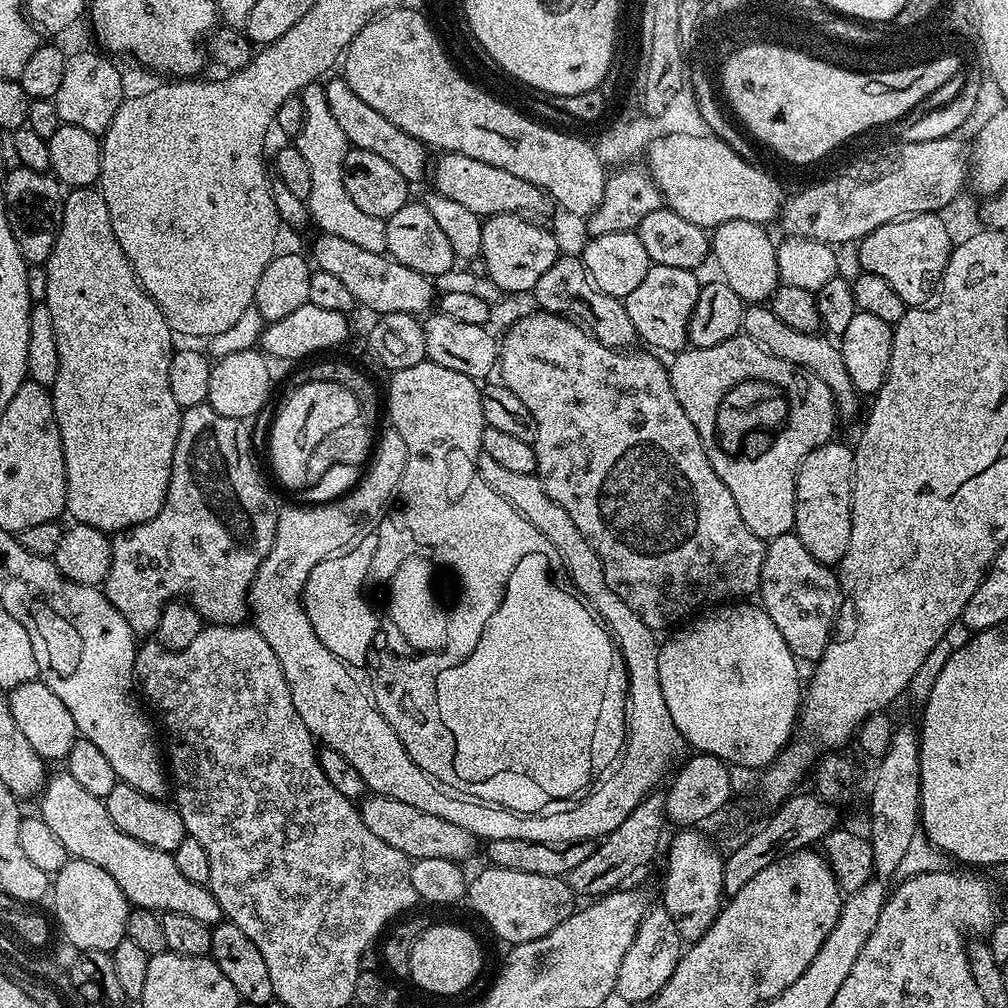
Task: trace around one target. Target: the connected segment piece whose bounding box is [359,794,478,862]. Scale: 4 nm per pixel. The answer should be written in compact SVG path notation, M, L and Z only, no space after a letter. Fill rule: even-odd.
M375 794L363 797L359 805L362 822L366 822L366 830L370 830L377 838L382 838L386 846L394 846L394 850L402 850L409 860L422 858L446 858L457 862L465 862L476 852L478 841L470 830L457 826L455 822L446 822L435 814L425 814L414 806L406 806L406 802L398 802L398 798L386 798Z

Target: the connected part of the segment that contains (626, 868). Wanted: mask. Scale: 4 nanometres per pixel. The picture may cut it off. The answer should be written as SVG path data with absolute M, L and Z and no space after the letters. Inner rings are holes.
M653 790L648 793L645 800L640 800L638 806L608 836L603 837L593 847L590 858L583 860L580 865L574 866L567 874L567 882L572 887L573 893L577 897L588 896L584 898L599 898L607 896L609 892L617 891L639 868L644 868L656 856L656 851L661 851L664 836L664 824L666 817L664 815L664 792Z

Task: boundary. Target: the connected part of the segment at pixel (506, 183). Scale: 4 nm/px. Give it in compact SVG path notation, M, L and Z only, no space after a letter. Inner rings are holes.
M445 152L437 157L436 165L433 168L431 165L430 168L430 180L432 176L433 182L436 183L435 191L442 193L446 198L454 198L454 202L466 206L466 210L470 210L476 216L487 218L514 212L529 218L544 218L540 216L546 215L551 208L554 208L552 197L538 186L534 186L534 182L526 182L526 178L517 178L514 174L506 174L506 170L498 170L498 166L489 166L487 162L478 162L478 158L466 158L466 154Z

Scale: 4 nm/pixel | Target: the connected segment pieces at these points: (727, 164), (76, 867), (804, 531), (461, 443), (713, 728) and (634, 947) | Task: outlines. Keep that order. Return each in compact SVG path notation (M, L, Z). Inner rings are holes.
M670 134L666 137L653 139L646 148L648 154L647 171L653 182L661 190L662 200L667 207L674 210L674 214L682 214L686 222L694 222L694 226L711 230L722 222L731 220L745 220L755 224L771 225L779 217L782 207L780 184L771 180L762 169L756 168L753 162L743 160L724 141L716 136L694 138L693 135Z
M70 858L54 874L50 884L50 901L56 911L56 920L64 931L63 939L85 952L98 950L111 953L118 942L126 938L130 905L118 882L94 866L94 862Z
M829 442L810 450L796 475L797 538L818 562L839 565L850 546L852 533L852 479L856 473L856 454L851 443Z
M424 359L417 365L391 373L386 396L387 423L398 434L410 450L416 448L473 448L482 446L482 434L485 430L482 418L482 402L477 381L466 378L466 374L457 374L438 366L430 359Z
M728 602L723 606L713 607L711 610L700 614L705 614L705 616L697 615L692 618L697 618L697 620L689 619L683 626L677 627L671 633L673 636L665 644L663 641L659 645L658 682L662 686L662 698L666 698L666 710L670 710L670 718L674 718L674 726L679 730L680 737L683 738L689 749L692 748L697 753L706 756L716 756L729 766L737 764L740 768L757 768L760 770L771 764L773 758L782 751L784 745L789 743L793 737L802 703L802 680L800 684L800 672L796 669L798 661L795 654L790 650L790 646L786 646L786 638L782 638L782 634L778 634L778 626L774 626L774 622L770 622L770 618L764 612L763 607L757 606L755 603L753 603L754 605L748 603L752 602Z
M663 906L649 907L638 926L638 934L634 934L634 942L630 942L630 950L626 950L626 958L622 958L622 966L618 966L615 995L621 996L628 1006L653 1000L669 982L681 953L682 941L670 914L666 914Z

